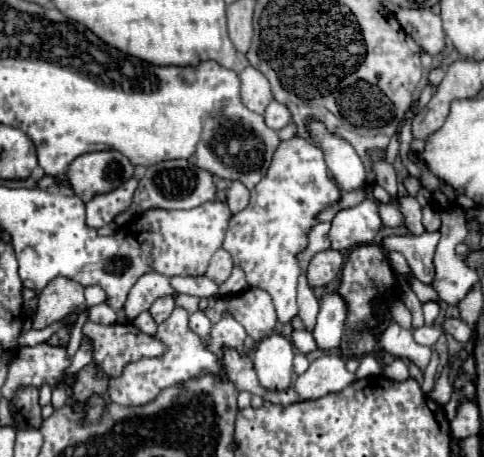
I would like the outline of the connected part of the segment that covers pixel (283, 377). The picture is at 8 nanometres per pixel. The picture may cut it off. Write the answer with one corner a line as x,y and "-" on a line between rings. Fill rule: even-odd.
281,332
263,338
251,354
259,382
269,390
285,390
293,376
293,356
293,344

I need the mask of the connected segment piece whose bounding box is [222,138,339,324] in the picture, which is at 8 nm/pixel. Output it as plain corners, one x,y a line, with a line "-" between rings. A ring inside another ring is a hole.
291,138
291,140
281,142
279,148
275,150
275,156
267,174
251,190
249,206
237,212
229,220
222,247
229,246
233,262
236,266
243,268
249,286
263,288
273,296
277,318
281,324
289,324
299,312
295,296
297,296
297,278
301,274
301,268
297,264
295,254
307,246
307,230
309,226
315,224
317,212
321,212
325,204
333,204
337,200
339,200
339,188
329,180
321,150
317,150
317,146
309,144
303,138

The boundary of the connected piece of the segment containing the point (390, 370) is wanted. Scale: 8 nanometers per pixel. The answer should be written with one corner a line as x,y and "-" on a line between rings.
393,358
393,362
387,364
387,366
383,368
383,376
389,378
389,380
395,380
395,382
407,380
407,378
409,378
409,370
407,370
405,360
401,360
401,358

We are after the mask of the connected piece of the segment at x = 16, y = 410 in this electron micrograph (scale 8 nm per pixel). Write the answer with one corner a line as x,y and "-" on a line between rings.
21,386
11,400
11,414
17,430
41,428
41,404
39,404
39,388

